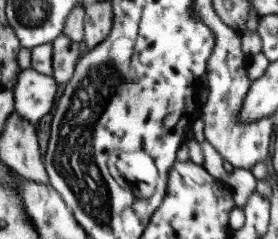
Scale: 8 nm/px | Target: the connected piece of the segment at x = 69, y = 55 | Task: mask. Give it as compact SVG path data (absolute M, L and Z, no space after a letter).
M62 33L49 44L52 45L51 77L55 83L66 83L83 52L82 44L71 41Z

